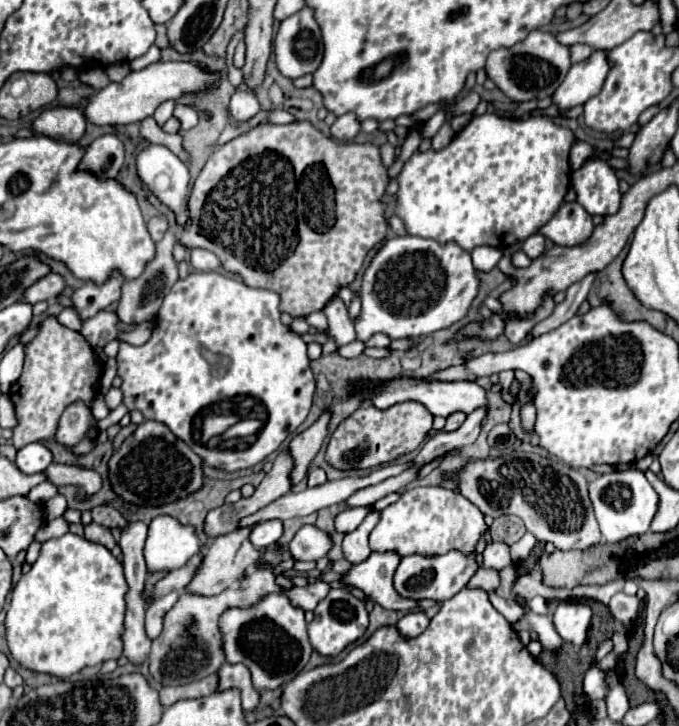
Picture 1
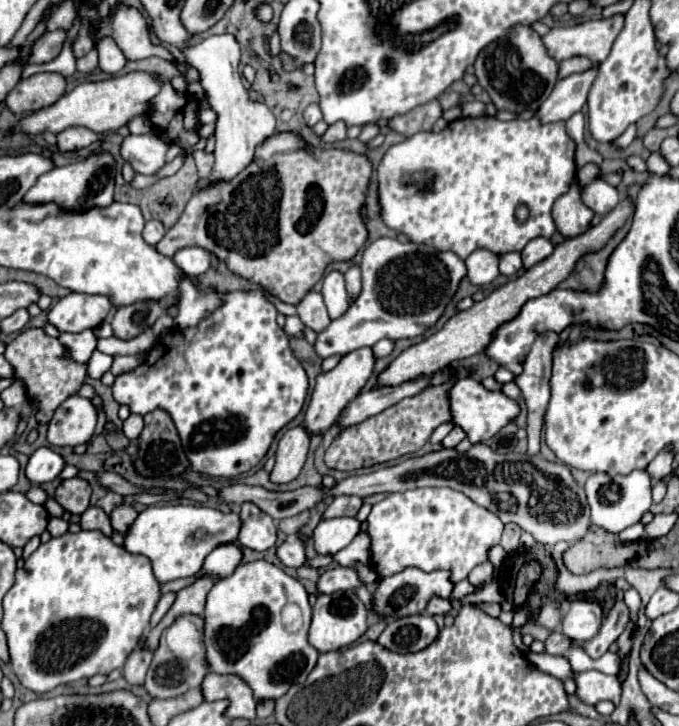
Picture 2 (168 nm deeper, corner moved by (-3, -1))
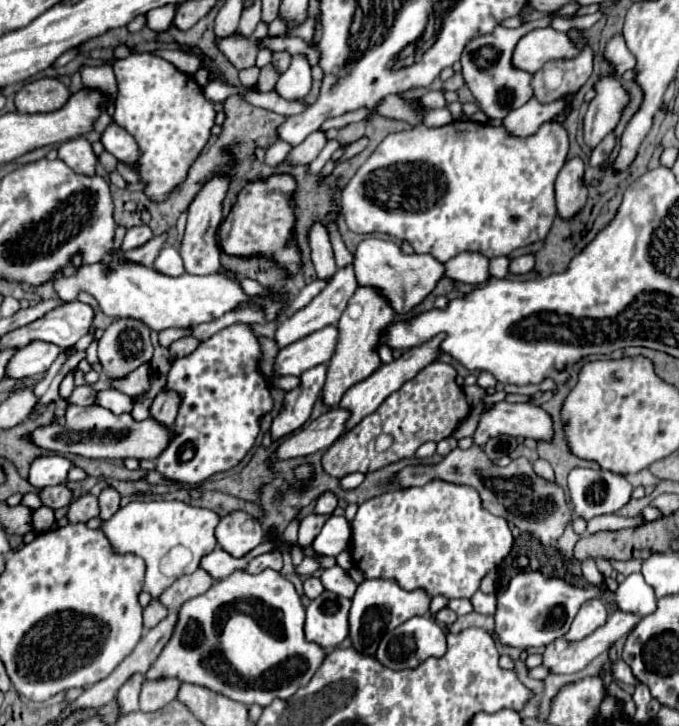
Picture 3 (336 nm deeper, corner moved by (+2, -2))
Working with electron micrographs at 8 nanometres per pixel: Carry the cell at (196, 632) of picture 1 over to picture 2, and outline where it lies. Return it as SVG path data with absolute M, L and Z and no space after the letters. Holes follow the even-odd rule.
M200 615L178 617L172 623L172 627L168 627L166 635L162 635L162 645L154 653L154 659L144 683L144 689L152 699L170 699L186 693L188 689L200 687L200 681L208 673L208 669L204 669L204 641L200 633L202 627L204 627L204 621L200 621Z

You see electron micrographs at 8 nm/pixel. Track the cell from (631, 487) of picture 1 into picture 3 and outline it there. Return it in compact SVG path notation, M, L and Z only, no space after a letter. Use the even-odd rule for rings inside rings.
M575 468L569 474L569 494L573 512L585 520L601 514L615 514L633 494L633 486L625 476L609 470Z

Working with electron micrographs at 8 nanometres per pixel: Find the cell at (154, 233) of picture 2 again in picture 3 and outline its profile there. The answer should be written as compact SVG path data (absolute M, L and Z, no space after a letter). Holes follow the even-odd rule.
M133 226L125 232L125 238L123 238L123 244L121 248L127 252L131 248L137 248L137 246L143 246L147 240L153 238L153 230L149 226Z

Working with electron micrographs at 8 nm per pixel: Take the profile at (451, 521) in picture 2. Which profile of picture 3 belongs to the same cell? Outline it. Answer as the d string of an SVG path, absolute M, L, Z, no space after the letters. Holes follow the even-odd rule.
M433 480L421 488L385 492L363 502L351 522L351 528L351 558L353 564L365 572L365 578L395 578L405 590L425 588L429 596L445 594L447 598L471 598L483 576L501 564L513 544L507 522L481 508L475 488L455 486L441 480Z

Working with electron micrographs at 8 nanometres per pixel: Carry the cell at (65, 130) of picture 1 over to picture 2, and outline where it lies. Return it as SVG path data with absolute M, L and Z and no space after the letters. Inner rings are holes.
M66 129L64 133L58 133L58 149L62 153L78 151L78 149L92 145L98 139L100 139L100 135L96 135L88 129Z

